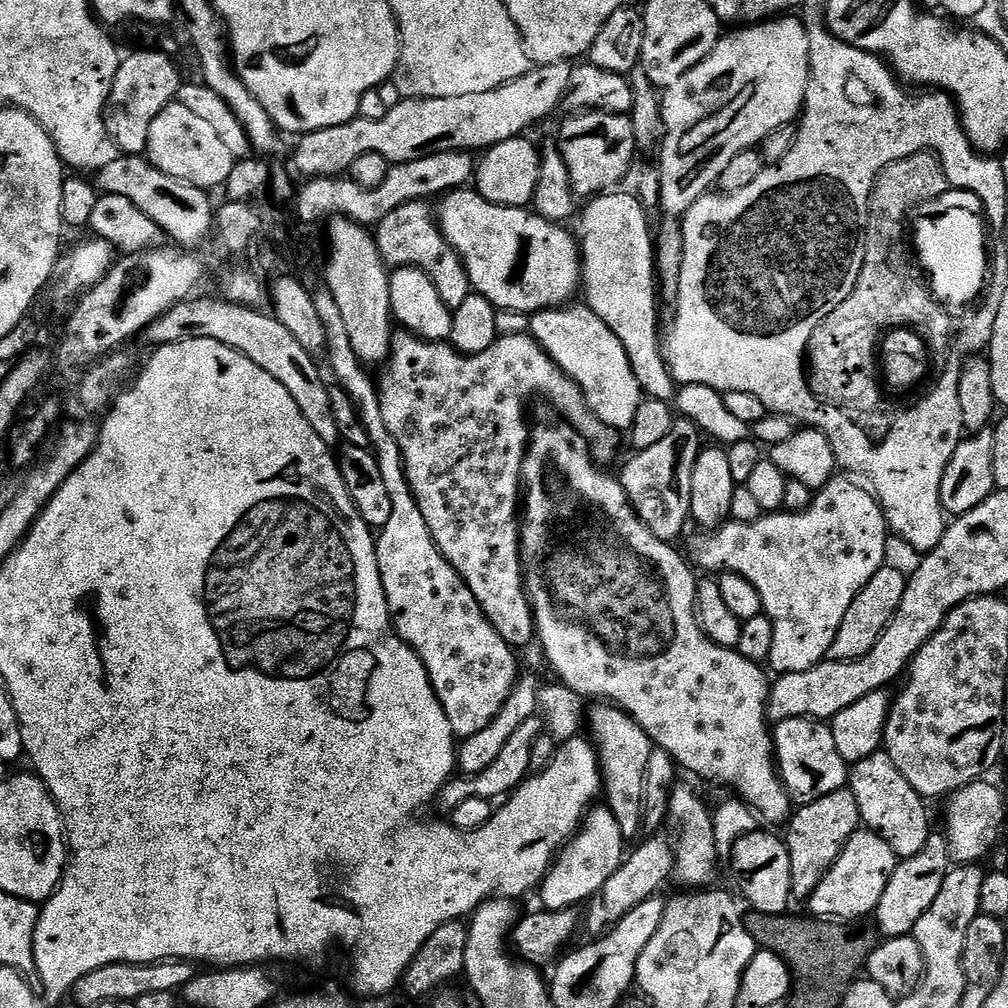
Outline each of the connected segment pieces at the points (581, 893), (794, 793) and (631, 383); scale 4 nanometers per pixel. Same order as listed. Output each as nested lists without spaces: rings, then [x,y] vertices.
[[[596,806],[589,811],[580,831],[564,845],[562,851],[553,860],[548,875],[538,889],[540,900],[547,911],[576,908],[580,903],[591,901],[610,882],[612,875],[624,865],[626,859],[626,841],[618,818],[607,806]]]
[[[810,716],[790,718],[779,721],[774,728],[774,759],[778,765],[780,778],[784,782],[788,795],[796,802],[807,802],[832,794],[845,787],[850,780],[850,764],[845,761],[834,744],[831,727],[823,720],[813,720]]]
[[[580,302],[575,304],[558,308],[546,308],[543,312],[535,313],[531,317],[532,328],[530,328],[530,334],[544,347],[546,354],[550,354],[553,362],[578,385],[590,406],[590,410],[599,420],[606,422],[608,426],[617,430],[631,429],[634,414],[638,414],[642,391],[638,378],[635,377],[634,370],[631,368],[626,347],[615,336],[615,332],[610,330],[610,326],[606,322],[602,322],[593,315],[591,309]]]

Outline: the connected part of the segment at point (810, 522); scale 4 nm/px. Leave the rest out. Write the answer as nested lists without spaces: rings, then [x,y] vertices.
[[[834,475],[824,488],[813,495],[806,510],[781,510],[762,514],[754,522],[729,522],[715,530],[700,530],[688,544],[687,555],[697,569],[705,568],[708,574],[736,572],[745,576],[758,590],[764,607],[763,615],[769,616],[774,626],[774,646],[770,646],[767,658],[773,673],[805,672],[824,663],[832,651],[842,618],[846,618],[846,610],[850,610],[866,582],[870,582],[870,578],[885,567],[884,555],[888,552],[890,529],[884,510],[863,483],[844,476]]]

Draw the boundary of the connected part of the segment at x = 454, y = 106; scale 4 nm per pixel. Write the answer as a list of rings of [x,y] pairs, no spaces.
[[[568,62],[532,66],[522,78],[509,80],[494,90],[458,98],[404,98],[401,104],[393,103],[380,121],[357,118],[342,126],[305,132],[297,139],[296,168],[304,178],[344,176],[366,154],[378,154],[394,165],[426,154],[490,149],[498,142],[524,136],[531,124],[546,119],[556,107],[559,109],[572,85],[573,71]]]

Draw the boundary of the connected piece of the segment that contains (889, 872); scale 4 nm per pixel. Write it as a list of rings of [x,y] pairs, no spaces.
[[[859,830],[850,838],[840,857],[821,884],[814,890],[810,906],[811,915],[816,918],[835,918],[843,922],[859,921],[859,916],[871,917],[886,894],[886,886],[894,874],[898,858],[894,850],[876,832]]]

